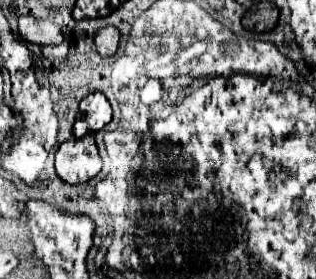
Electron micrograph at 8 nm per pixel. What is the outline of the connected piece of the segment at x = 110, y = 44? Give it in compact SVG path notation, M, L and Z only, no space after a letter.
M103 27L95 33L95 47L97 47L97 53L101 57L111 57L117 53L117 47L119 47L119 31L115 27Z

